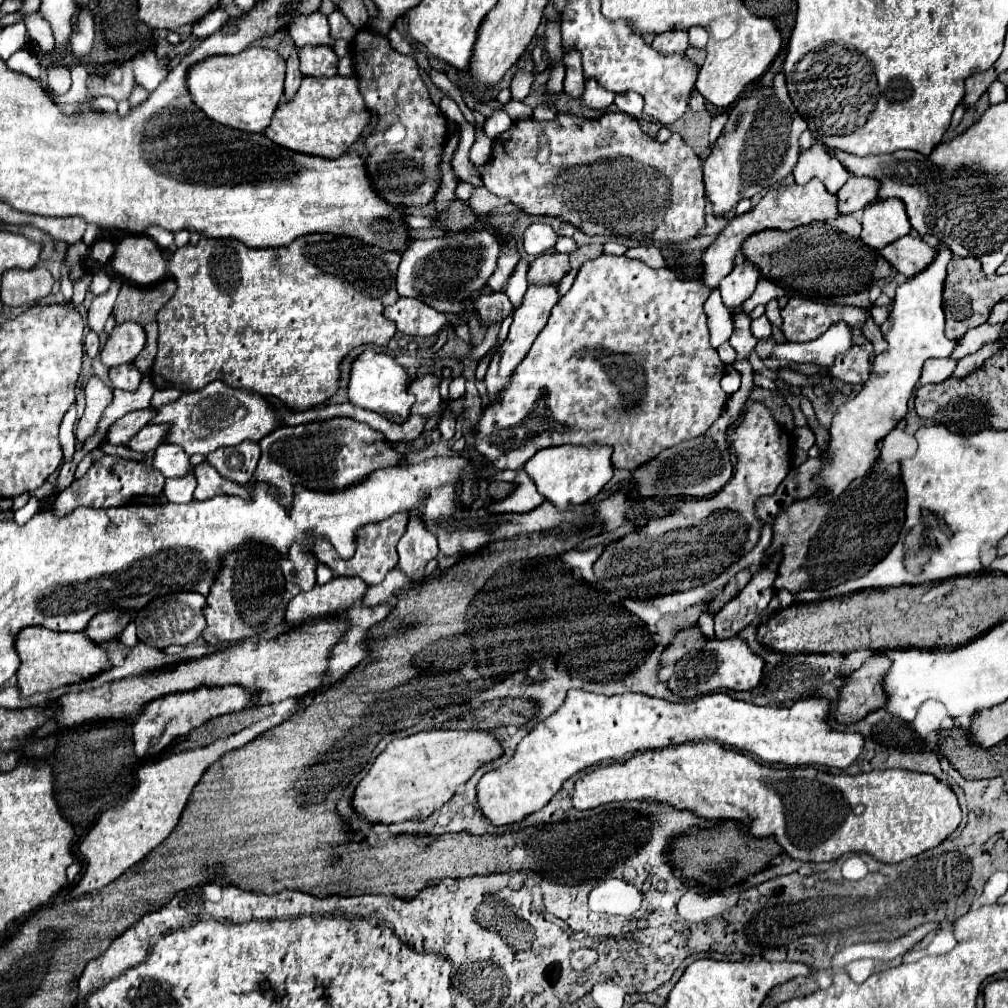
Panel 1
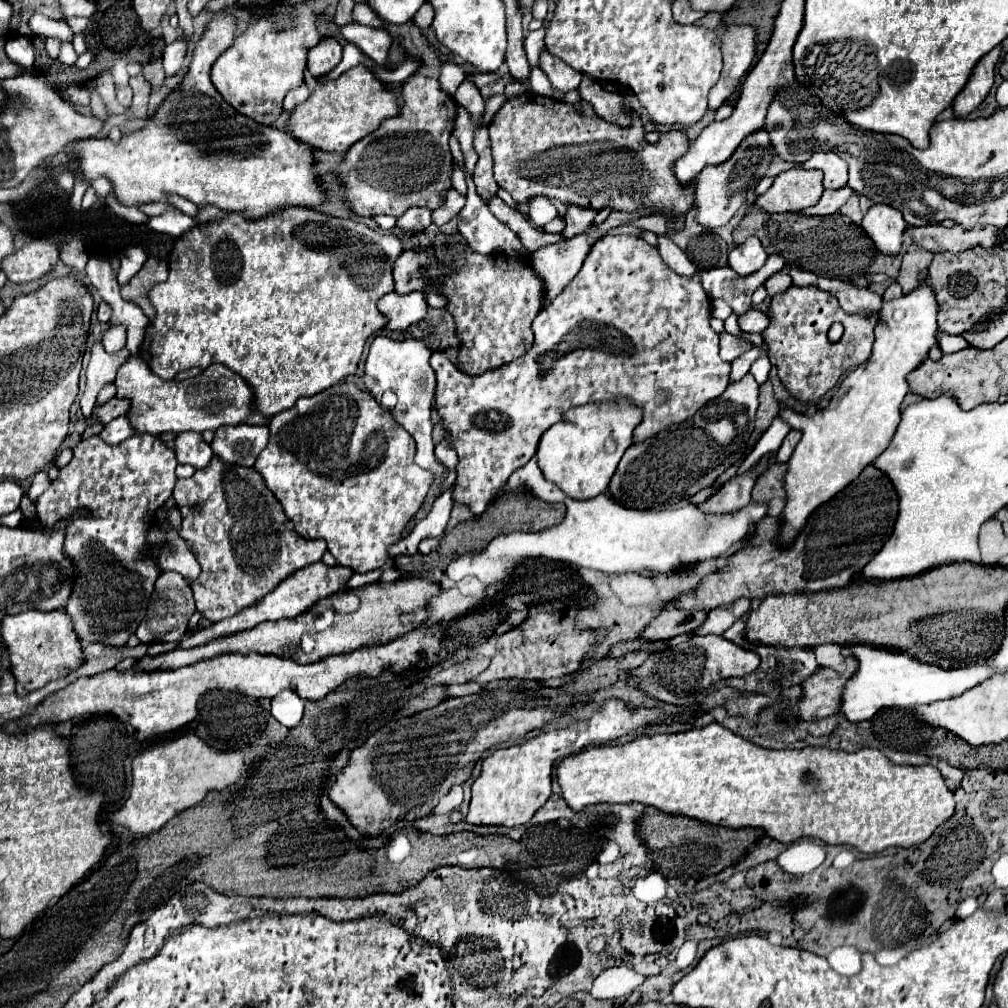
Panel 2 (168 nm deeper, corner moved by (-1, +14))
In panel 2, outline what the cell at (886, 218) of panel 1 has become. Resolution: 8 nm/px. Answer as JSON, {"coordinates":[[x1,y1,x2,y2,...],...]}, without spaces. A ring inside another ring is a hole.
{"coordinates":[[874,204,862,220,862,228,884,254,898,254,906,230,902,212,890,204]]}

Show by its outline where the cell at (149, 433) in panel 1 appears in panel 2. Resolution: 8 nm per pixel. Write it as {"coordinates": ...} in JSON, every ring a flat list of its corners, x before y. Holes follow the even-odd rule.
{"coordinates":[[120,416,116,420,112,420,110,424,104,426,102,430,102,440,106,440,108,444,120,444,124,440,128,440,130,436,136,434,136,428,130,424,130,420,126,416]]}

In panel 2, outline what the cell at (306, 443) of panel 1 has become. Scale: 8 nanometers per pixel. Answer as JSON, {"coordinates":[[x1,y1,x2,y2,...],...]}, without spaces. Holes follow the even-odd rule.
{"coordinates":[[340,382,328,390,324,390,322,394,316,394,316,396,310,396,310,398,300,398,290,410,284,410,280,414,276,414,270,424,270,442,268,446,260,452,260,456,256,458,256,464,254,468,262,474,266,486,274,492,274,496,278,498,278,502,284,506,284,512,286,516,294,522,294,530,304,536,304,538,310,538,310,540,316,540,316,538,322,538,326,540,328,544,328,550,332,552,332,556,336,558,336,562,340,566,350,566,354,568,356,572,370,572,370,570,376,570,376,568,382,568,390,562,390,556,388,556,388,548,392,544,396,544,400,540,400,534,402,530,408,526,410,518,418,512,426,492,430,490,430,484,432,484,432,476,430,472,418,468,414,464,414,452,416,452,416,444,414,444,414,438,394,420,390,418,390,410,382,408,376,398,366,392,366,390,360,390,356,388,356,384,352,382]]}

